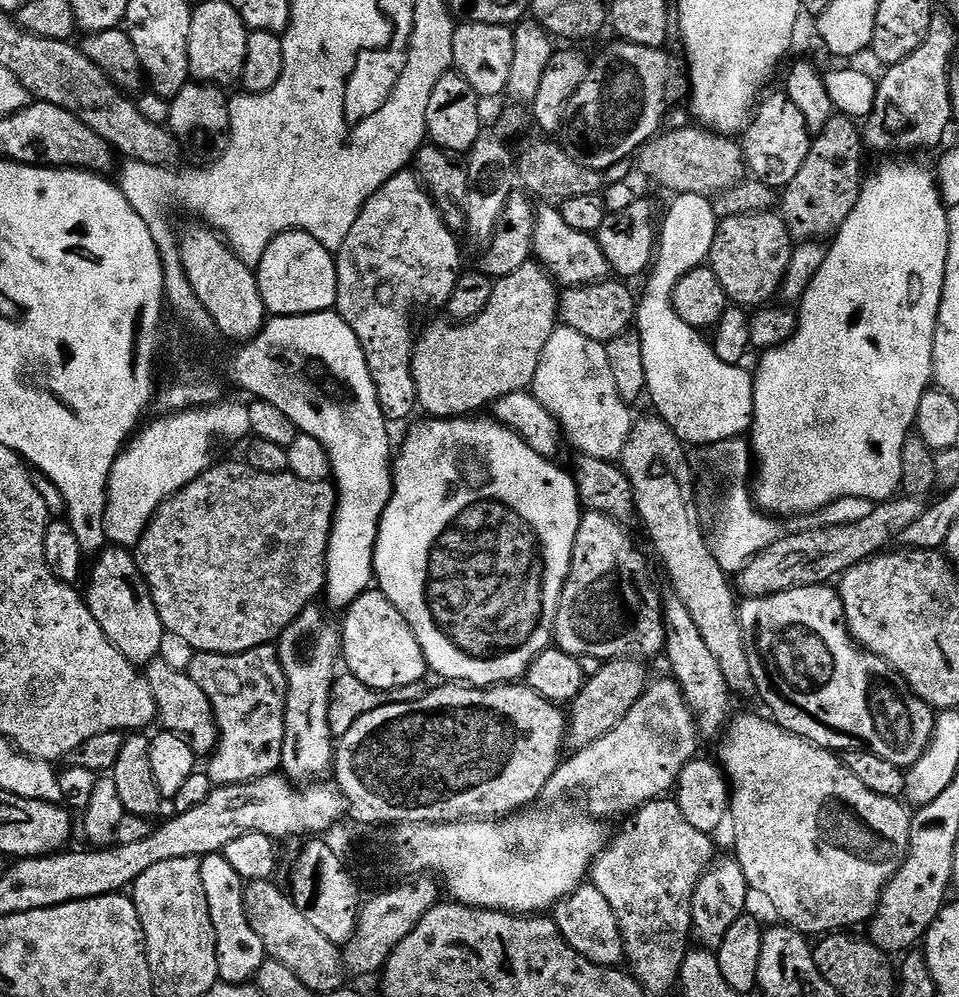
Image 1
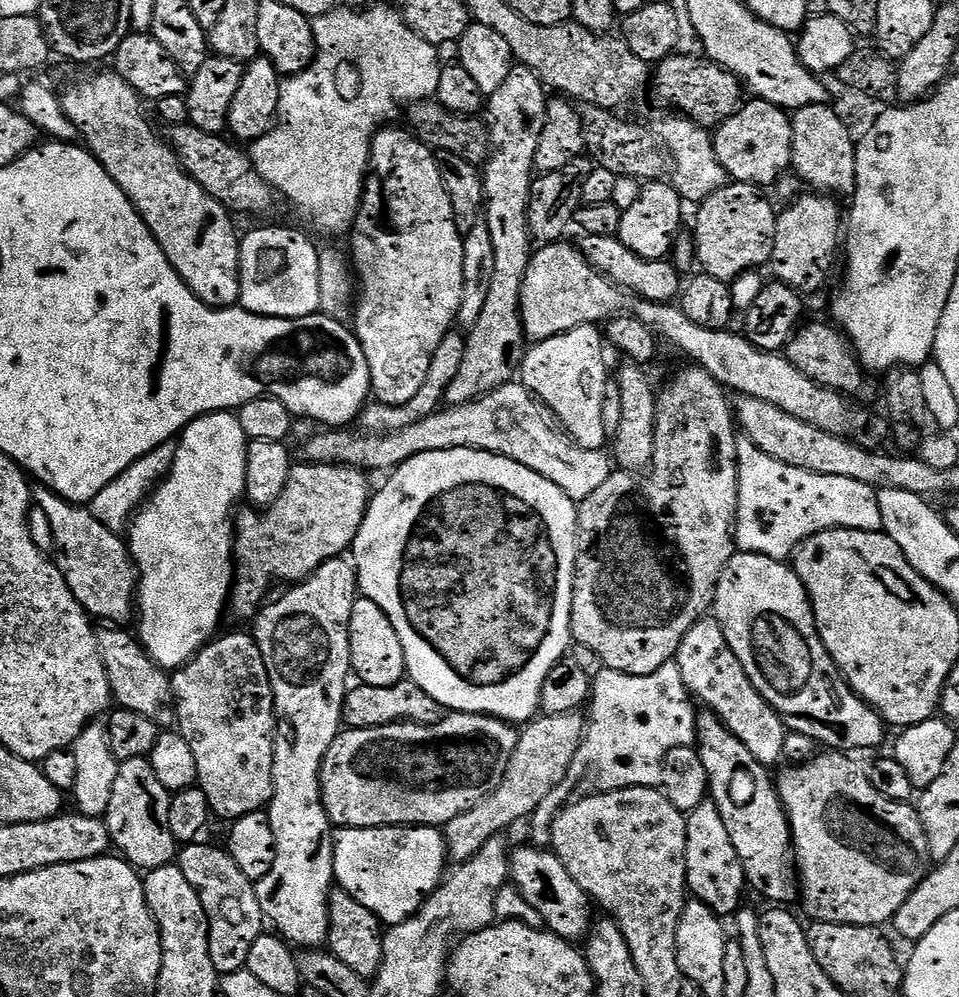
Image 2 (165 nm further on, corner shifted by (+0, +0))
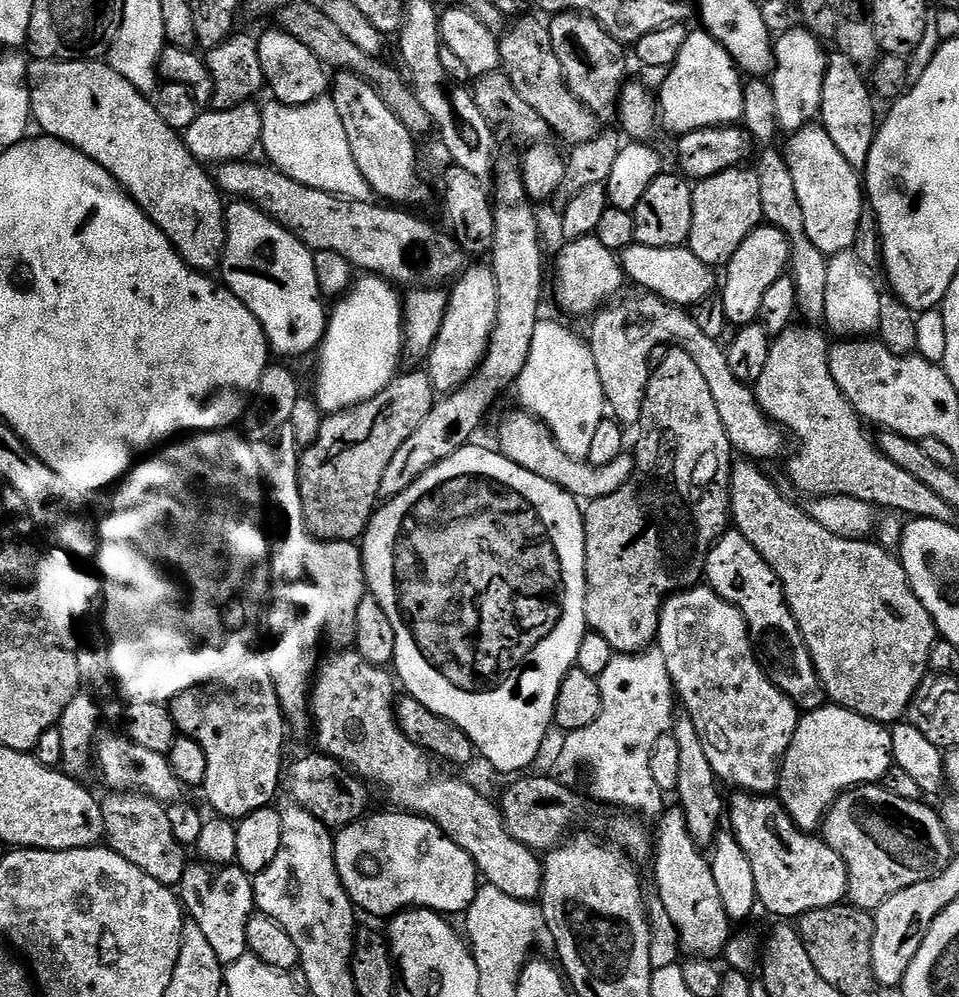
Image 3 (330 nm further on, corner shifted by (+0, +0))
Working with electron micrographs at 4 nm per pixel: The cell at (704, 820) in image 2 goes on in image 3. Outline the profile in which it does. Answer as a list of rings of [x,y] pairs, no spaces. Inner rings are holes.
[[[679,715],[675,721],[672,735],[678,742],[682,761],[682,774],[678,789],[679,807],[683,808],[686,814],[688,829],[697,844],[701,846],[715,845],[716,835],[722,831],[722,821],[726,816],[726,796],[720,793],[722,791],[721,782],[714,774],[714,766],[710,766],[710,758],[706,754],[704,743],[698,736],[691,716]]]

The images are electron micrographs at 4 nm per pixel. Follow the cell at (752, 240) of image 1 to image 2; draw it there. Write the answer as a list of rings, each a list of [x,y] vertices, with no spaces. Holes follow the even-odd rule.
[[[729,182],[722,190],[710,194],[710,198],[703,200],[695,209],[696,232],[694,243],[696,245],[695,263],[701,264],[703,275],[713,276],[719,280],[733,282],[740,275],[763,269],[772,259],[774,250],[774,234],[776,233],[776,217],[778,208],[764,197],[765,189],[759,184],[738,184]]]

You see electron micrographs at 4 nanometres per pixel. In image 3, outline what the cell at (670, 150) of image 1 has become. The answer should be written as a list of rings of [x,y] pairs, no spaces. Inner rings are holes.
[[[521,15],[511,21],[510,27],[499,37],[502,71],[510,78],[514,90],[542,118],[553,133],[557,132],[568,146],[585,144],[598,138],[602,131],[601,117],[591,112],[580,99],[574,95],[564,77],[562,62],[552,49],[550,30],[539,15]]]

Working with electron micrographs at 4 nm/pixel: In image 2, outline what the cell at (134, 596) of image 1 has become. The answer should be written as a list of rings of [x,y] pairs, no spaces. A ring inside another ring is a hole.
[[[37,487],[34,504],[44,511],[46,518],[50,518],[56,543],[54,559],[74,598],[78,598],[89,617],[104,620],[100,622],[112,626],[127,625],[131,616],[133,619],[134,605],[138,600],[138,573],[127,543],[107,529],[87,507],[63,500],[50,488]]]

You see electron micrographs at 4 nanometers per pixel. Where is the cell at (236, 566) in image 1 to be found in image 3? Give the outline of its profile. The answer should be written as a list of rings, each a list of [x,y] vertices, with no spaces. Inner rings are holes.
[[[427,371],[408,372],[397,375],[381,392],[374,394],[366,402],[344,412],[334,412],[320,428],[316,441],[303,449],[300,458],[300,489],[302,504],[308,522],[308,528],[320,540],[346,540],[356,542],[368,530],[368,523],[378,507],[381,499],[380,487],[382,476],[386,474],[386,466],[390,466],[390,458],[402,450],[402,442],[426,422],[426,414],[436,404],[438,393]]]

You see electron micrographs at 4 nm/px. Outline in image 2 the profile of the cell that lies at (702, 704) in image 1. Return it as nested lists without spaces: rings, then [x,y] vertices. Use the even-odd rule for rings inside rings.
[[[707,710],[701,711],[696,718],[696,753],[702,758],[702,767],[706,770],[708,791],[714,806],[718,806],[718,814],[722,814],[722,822],[726,831],[734,841],[734,850],[738,850],[738,858],[742,858],[742,866],[746,870],[747,887],[752,888],[760,896],[772,900],[773,905],[788,906],[798,896],[798,873],[794,867],[794,849],[792,846],[792,827],[788,824],[788,816],[784,813],[784,803],[780,801],[774,776],[769,769],[726,726],[718,717]]]

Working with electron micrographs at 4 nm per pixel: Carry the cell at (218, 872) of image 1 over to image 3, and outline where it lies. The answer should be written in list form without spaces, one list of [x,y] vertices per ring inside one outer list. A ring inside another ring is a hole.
[[[205,862],[189,863],[178,885],[180,903],[191,923],[202,926],[202,934],[210,941],[220,963],[227,966],[238,962],[248,952],[246,926],[256,908],[253,877],[235,866],[217,866]]]

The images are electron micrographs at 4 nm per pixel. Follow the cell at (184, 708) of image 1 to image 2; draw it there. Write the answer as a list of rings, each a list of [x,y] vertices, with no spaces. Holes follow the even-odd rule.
[[[104,626],[96,634],[96,645],[100,647],[100,661],[106,666],[113,701],[134,714],[150,718],[150,722],[154,722],[162,730],[171,729],[176,722],[172,677],[159,664],[154,663],[143,647],[133,637],[132,641],[124,631],[120,626]]]

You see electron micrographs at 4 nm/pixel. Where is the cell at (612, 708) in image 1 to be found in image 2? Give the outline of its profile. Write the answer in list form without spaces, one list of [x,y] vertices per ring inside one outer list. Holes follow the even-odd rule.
[[[568,712],[566,715],[541,715],[529,721],[519,733],[518,746],[511,756],[510,764],[502,782],[478,806],[472,807],[457,818],[451,819],[443,827],[447,857],[456,864],[472,860],[494,836],[506,832],[506,828],[539,811],[543,802],[555,790],[576,756],[584,736],[586,718],[580,712]]]

